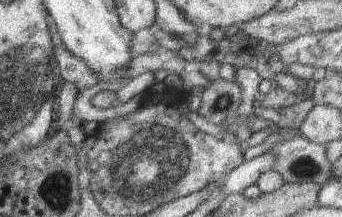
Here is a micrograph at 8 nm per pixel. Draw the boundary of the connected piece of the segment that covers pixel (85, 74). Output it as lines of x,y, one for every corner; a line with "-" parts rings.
55,45
54,51
60,75
65,82
75,84
77,95
81,94
81,90
91,88
91,86
95,86
95,84
102,81
101,77
96,77
96,74
92,73
90,66
87,66
87,63
82,58
73,55
71,51
62,50

